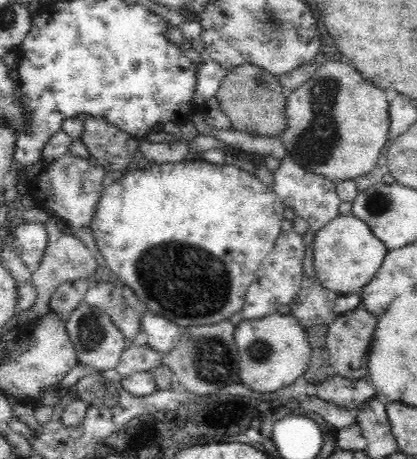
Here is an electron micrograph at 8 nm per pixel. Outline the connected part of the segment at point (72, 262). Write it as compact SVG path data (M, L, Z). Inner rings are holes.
M52 215L49 216L46 223L46 228L48 231L48 246L46 247L44 256L38 267L33 269L33 275L31 276L30 283L34 285L36 292L38 293L38 298L28 310L17 313L17 326L22 328L34 322L38 318L42 318L46 312L49 312L49 300L52 293L59 287L63 282L72 282L80 279L87 279L91 275L98 274L98 266L96 259L92 252L74 235L69 235L62 233L58 229L59 218Z

